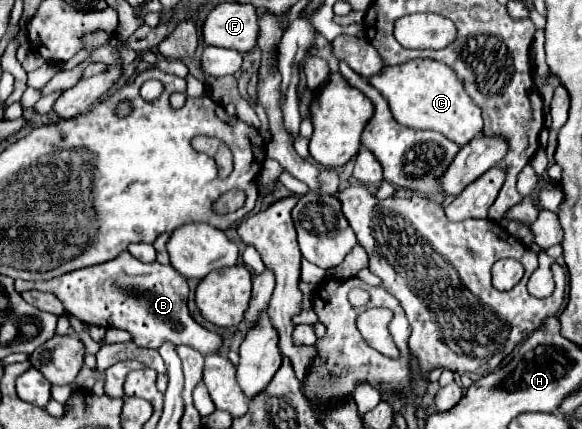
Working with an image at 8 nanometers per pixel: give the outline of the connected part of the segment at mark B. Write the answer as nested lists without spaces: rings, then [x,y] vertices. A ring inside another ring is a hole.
[[[124,253],[118,259],[84,267],[78,271],[70,271],[66,275],[54,277],[50,281],[22,281],[16,279],[16,291],[26,289],[40,289],[54,293],[66,311],[76,315],[86,325],[100,325],[100,327],[114,327],[128,331],[132,341],[138,347],[146,349],[160,349],[164,343],[188,345],[198,349],[200,353],[208,355],[218,351],[220,335],[206,331],[200,327],[188,313],[188,283],[172,265],[150,263],[146,269],[134,261],[130,253]]]

